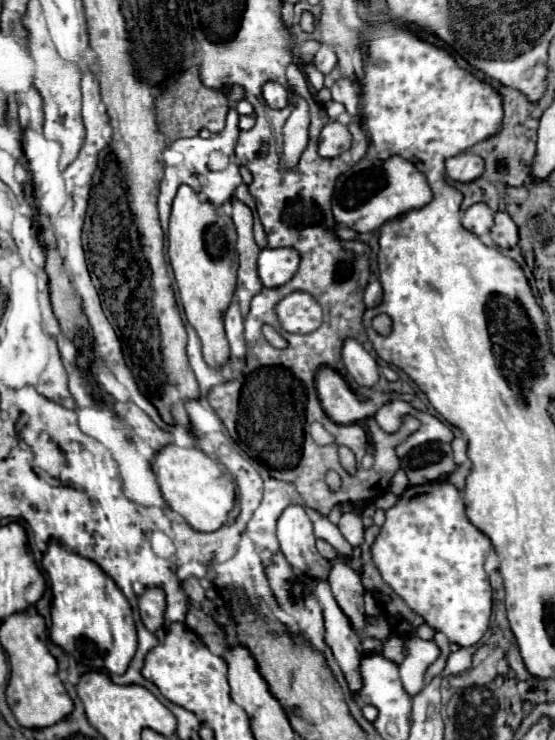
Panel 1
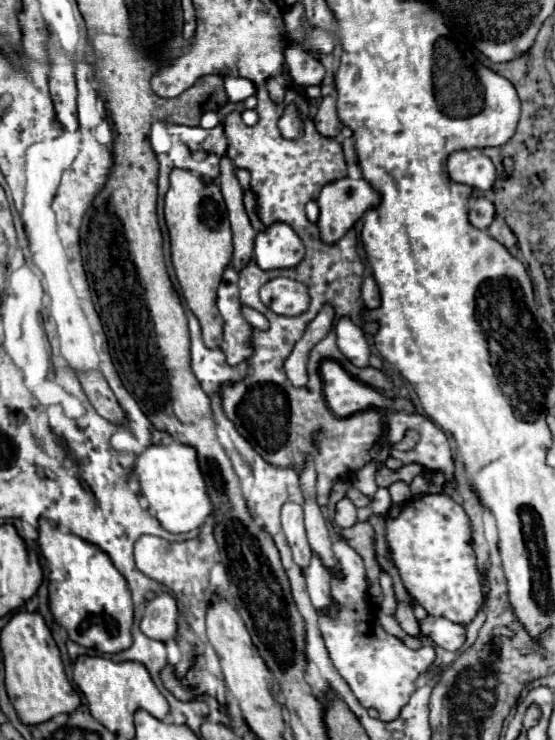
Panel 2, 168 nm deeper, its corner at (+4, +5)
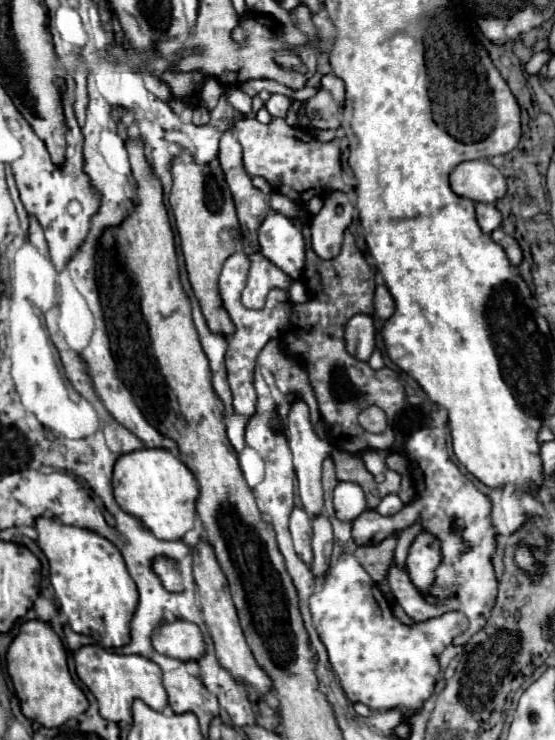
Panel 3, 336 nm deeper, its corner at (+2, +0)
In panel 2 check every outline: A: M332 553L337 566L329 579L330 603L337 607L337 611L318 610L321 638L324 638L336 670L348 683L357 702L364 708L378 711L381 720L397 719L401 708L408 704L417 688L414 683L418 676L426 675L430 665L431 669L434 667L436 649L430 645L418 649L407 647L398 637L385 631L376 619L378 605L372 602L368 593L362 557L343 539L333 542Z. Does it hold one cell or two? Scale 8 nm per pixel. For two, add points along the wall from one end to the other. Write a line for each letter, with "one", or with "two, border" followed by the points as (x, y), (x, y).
A: one

